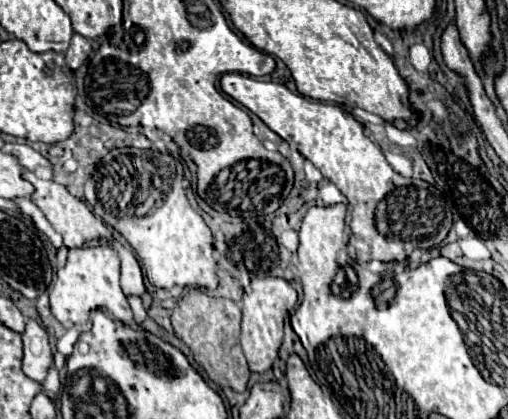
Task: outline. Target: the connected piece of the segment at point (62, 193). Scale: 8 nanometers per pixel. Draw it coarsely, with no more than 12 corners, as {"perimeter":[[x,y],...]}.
{"perimeter":[[39,180],[31,198],[65,246],[113,242],[113,232],[79,198],[53,180]]}

